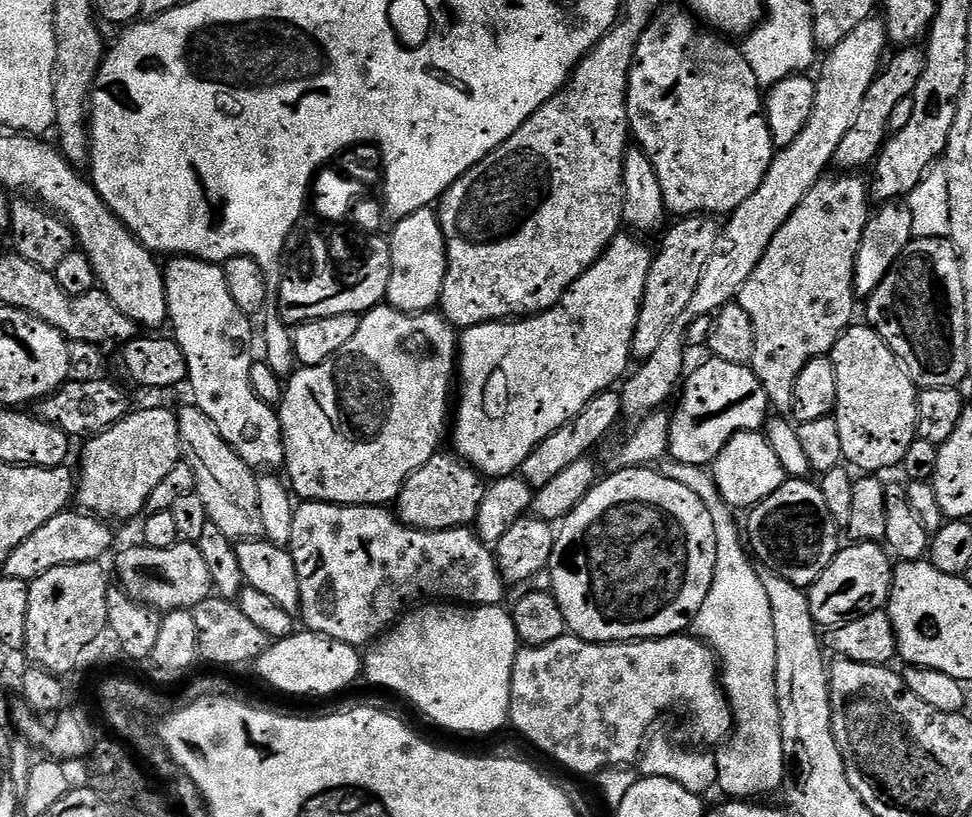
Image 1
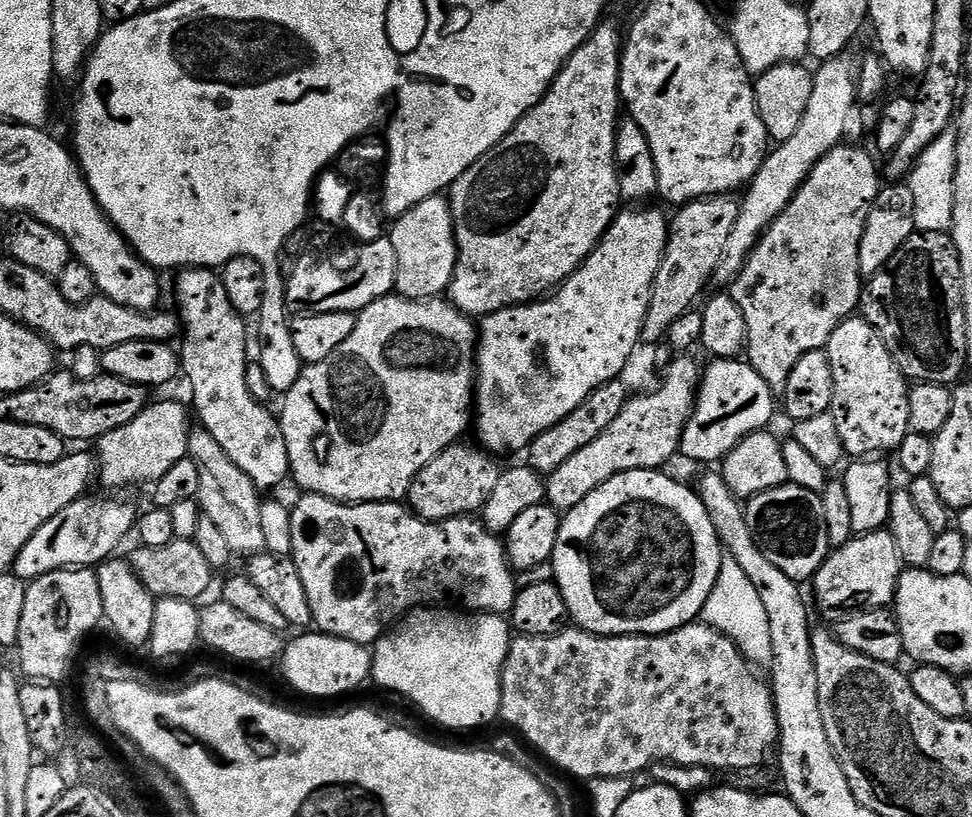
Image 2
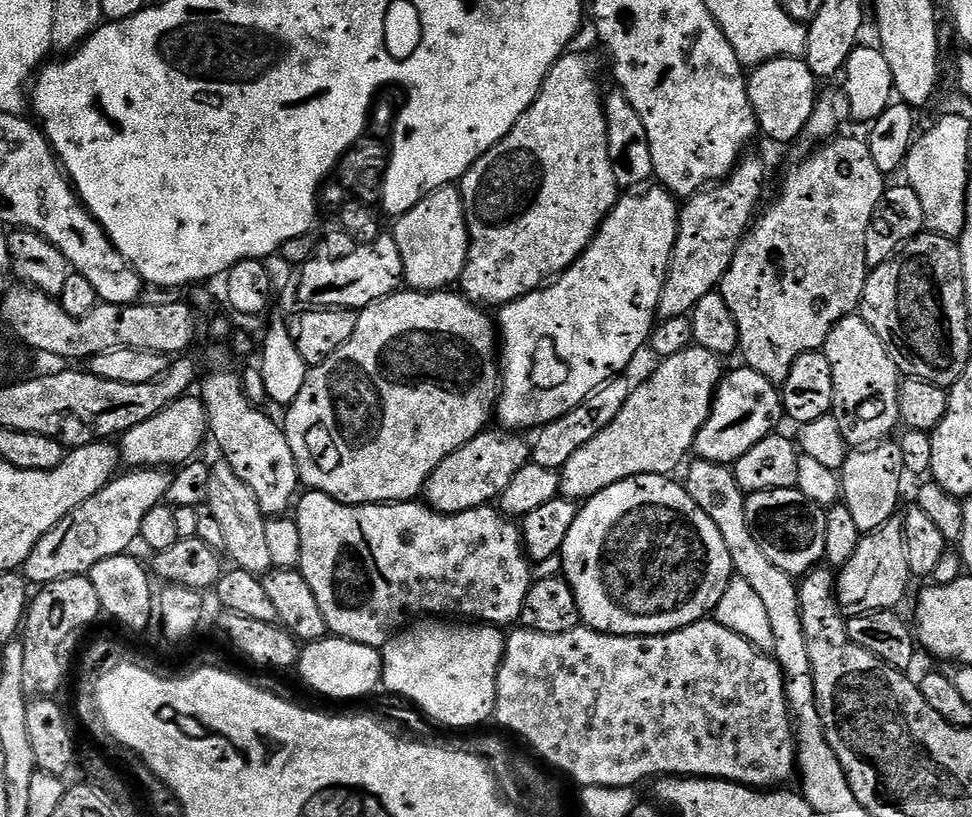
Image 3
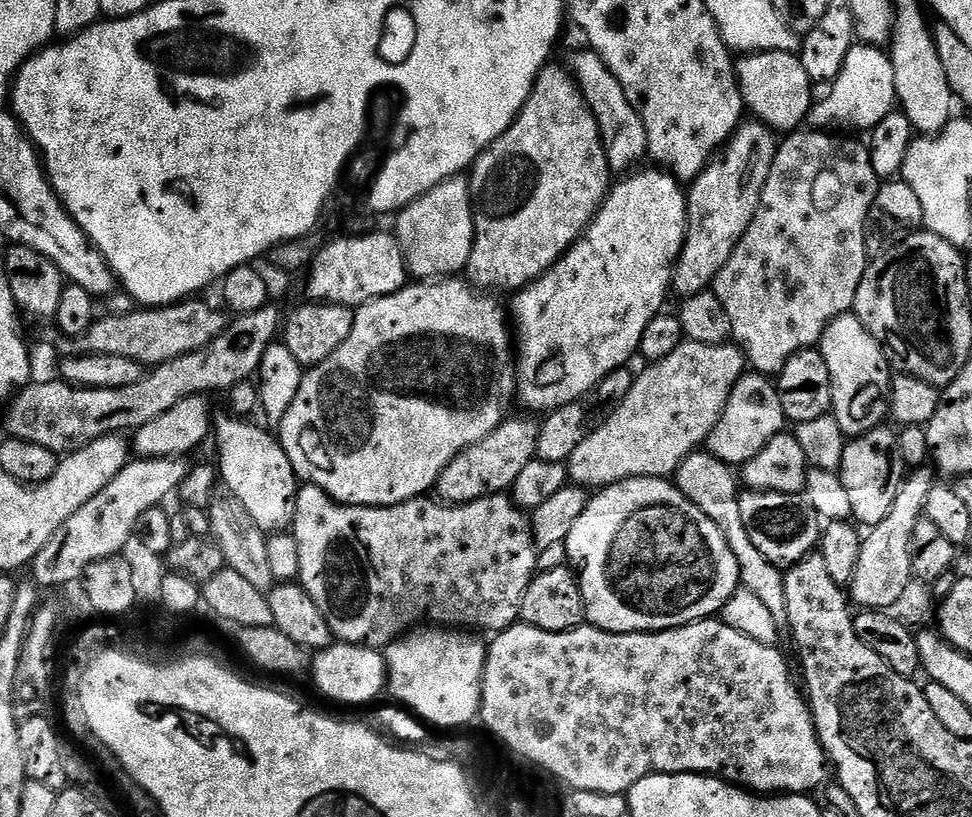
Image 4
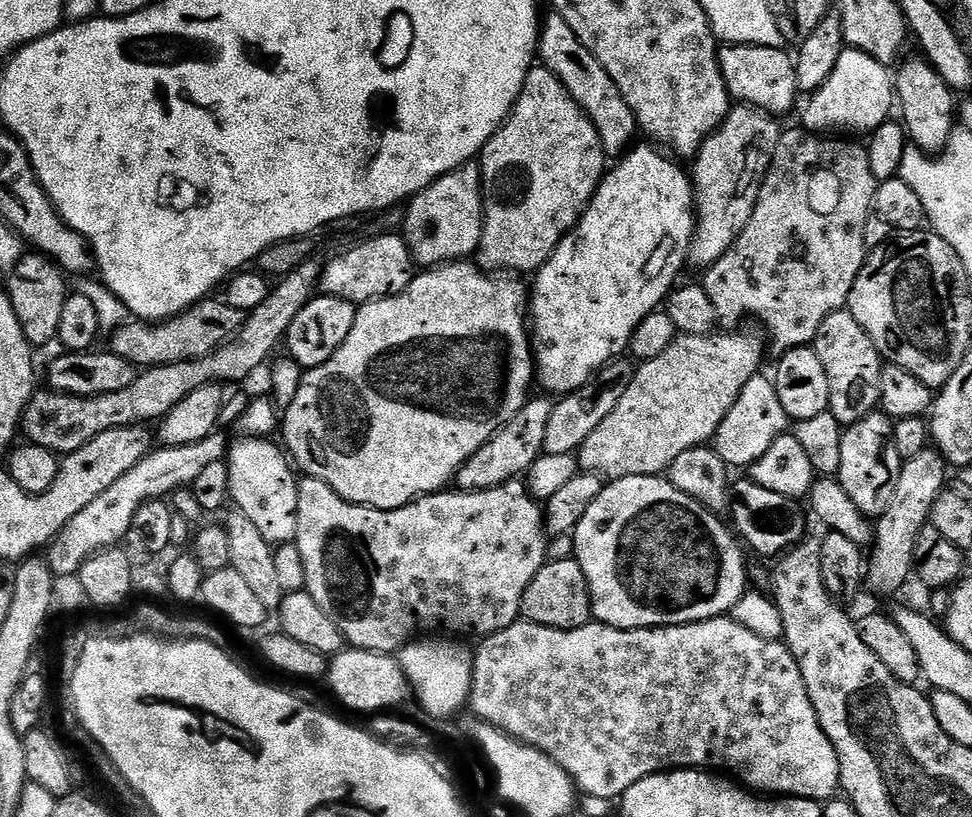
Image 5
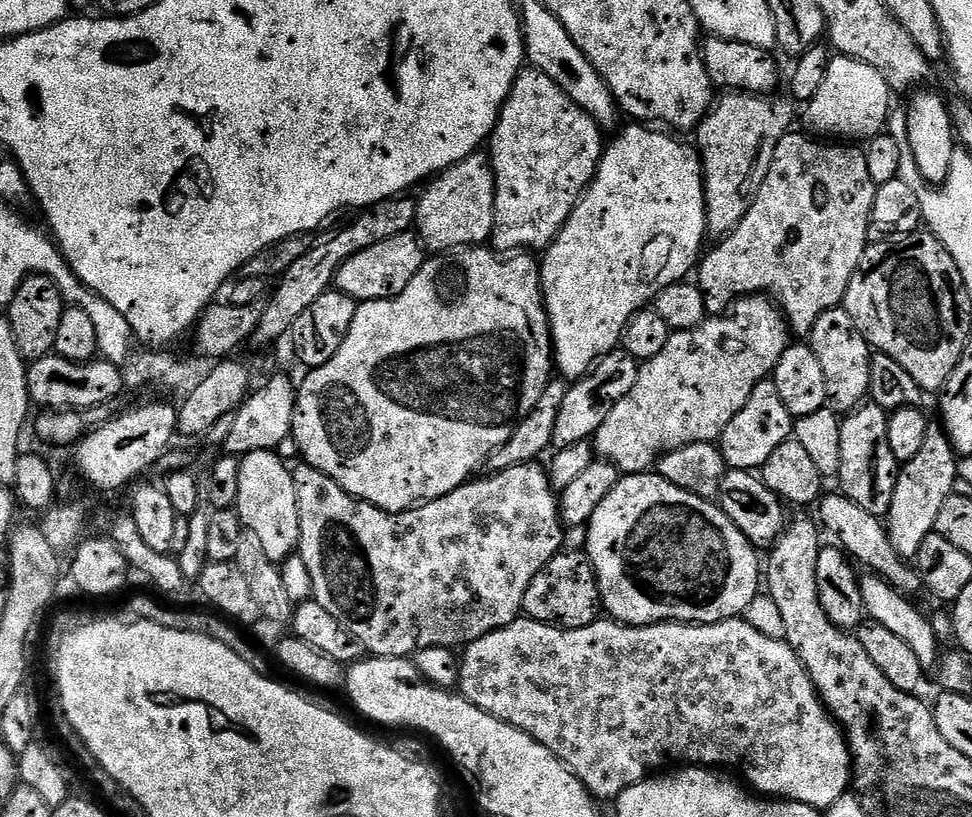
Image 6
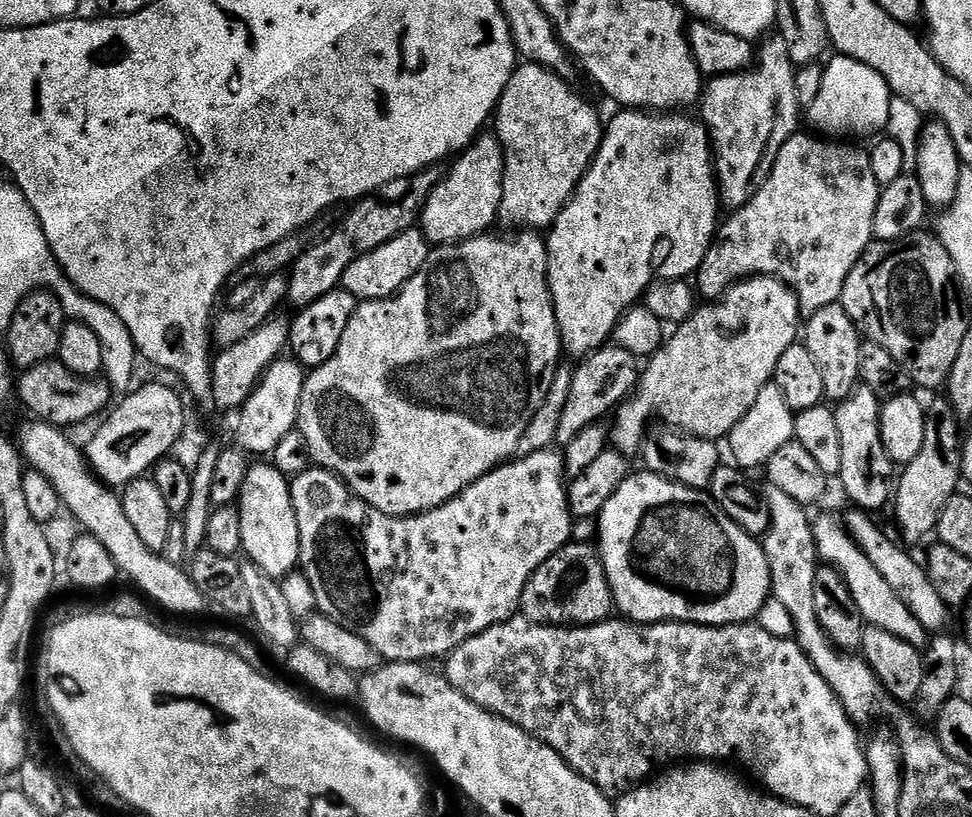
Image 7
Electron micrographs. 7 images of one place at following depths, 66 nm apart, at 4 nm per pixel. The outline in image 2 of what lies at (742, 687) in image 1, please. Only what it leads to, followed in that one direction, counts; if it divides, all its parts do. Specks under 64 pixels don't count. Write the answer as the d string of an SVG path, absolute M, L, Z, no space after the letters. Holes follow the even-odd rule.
M725 555L718 582L702 613L703 623L718 630L726 638L736 643L736 649L753 665L767 665L772 658L772 643L770 642L770 618L766 614L766 606L762 606L762 598L758 598L758 590L754 590L754 582L746 578L742 566L732 556Z

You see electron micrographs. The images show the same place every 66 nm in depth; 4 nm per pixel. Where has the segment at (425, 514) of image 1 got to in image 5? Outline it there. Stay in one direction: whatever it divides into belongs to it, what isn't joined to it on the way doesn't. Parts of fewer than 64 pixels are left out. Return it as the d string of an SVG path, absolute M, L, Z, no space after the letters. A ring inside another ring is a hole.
M547 395L529 399L510 423L501 426L466 463L456 471L455 487L461 492L485 492L506 482L523 477L534 466L539 456L544 455L546 422L550 422L553 401Z

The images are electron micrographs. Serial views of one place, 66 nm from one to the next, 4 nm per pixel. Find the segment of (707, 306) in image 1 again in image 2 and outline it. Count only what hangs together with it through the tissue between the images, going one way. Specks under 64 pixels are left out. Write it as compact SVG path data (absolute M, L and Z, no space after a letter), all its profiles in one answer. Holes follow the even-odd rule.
M845 54L823 61L817 68L813 75L813 93L798 130L785 144L769 151L758 174L743 193L738 222L730 232L730 242L726 242L724 258L718 264L714 277L717 285L730 286L740 277L744 264L755 251L761 236L790 206L796 192L808 181L808 176L821 158L830 154L830 150L841 147L843 140L840 139L848 132L848 123L856 112L858 101L858 60L852 54Z

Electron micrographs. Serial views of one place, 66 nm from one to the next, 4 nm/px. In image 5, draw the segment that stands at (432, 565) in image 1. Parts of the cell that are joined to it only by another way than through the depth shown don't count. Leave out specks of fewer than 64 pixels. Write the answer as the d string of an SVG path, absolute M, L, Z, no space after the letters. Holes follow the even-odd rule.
M304 476L298 483L298 526L294 543L302 554L302 566L306 570L305 589L312 595L314 602L318 602L318 606L322 606L326 614L330 614L334 626L338 626L351 647L365 648L371 652L399 653L400 649L417 635L416 631L420 631L420 634L451 634L456 638L483 638L506 630L521 619L522 594L526 594L526 586L530 586L534 574L538 574L538 570L542 570L548 560L548 541L541 505L528 492L527 483L520 478L485 492L433 492L431 496L421 496L415 502L394 510L365 508L362 504L352 504L349 500L342 499L333 488L326 486L326 482L315 480L312 476Z

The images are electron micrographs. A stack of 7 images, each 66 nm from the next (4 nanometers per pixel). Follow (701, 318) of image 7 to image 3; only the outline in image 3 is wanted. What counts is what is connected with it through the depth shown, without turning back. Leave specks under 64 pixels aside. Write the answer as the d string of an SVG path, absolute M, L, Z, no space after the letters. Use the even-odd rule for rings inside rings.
M695 346L660 360L652 372L652 377L633 387L626 406L622 406L622 410L618 413L618 418L614 418L614 422L610 422L610 426L606 426L606 430L602 430L598 438L586 442L586 446L576 451L570 462L566 462L566 466L559 469L560 496L566 500L583 502L594 494L606 490L606 486L614 486L614 482L622 482L626 478L672 474L680 463L681 465L685 463L684 455L687 452L691 453L696 447L698 430L702 430L712 409L716 388L726 375L724 364L725 361L710 350Z

